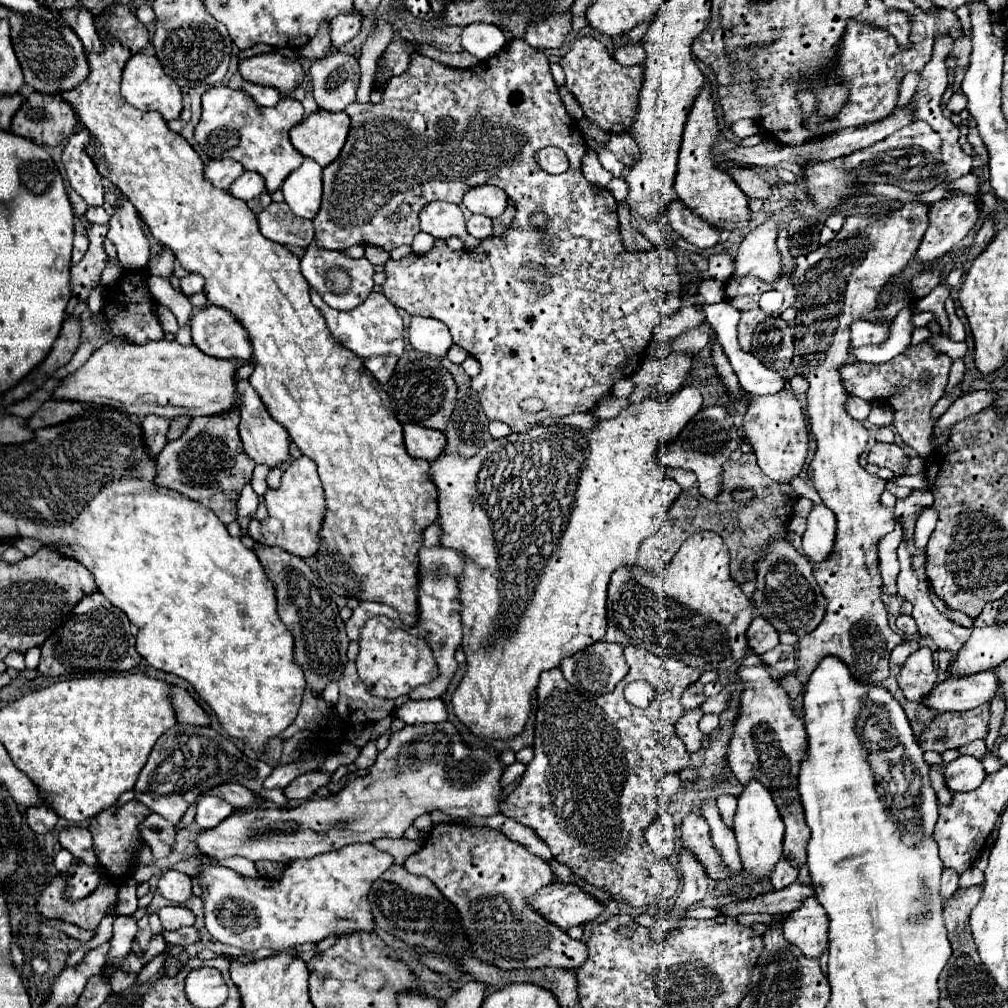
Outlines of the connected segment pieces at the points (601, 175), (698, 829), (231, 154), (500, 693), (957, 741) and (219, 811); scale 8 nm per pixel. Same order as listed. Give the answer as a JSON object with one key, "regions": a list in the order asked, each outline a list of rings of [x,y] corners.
{"regions":[[[[587,151],[587,155],[583,157],[583,163],[581,163],[581,169],[583,169],[585,179],[597,187],[607,187],[607,183],[613,179],[613,175],[609,171],[605,171],[603,165],[599,163],[595,151]]],[[[687,813],[679,829],[683,845],[695,853],[695,857],[703,863],[707,875],[717,881],[725,879],[725,873],[721,873],[721,857],[717,857],[717,851],[713,845],[709,845],[709,827],[705,821],[695,813]]],[[[225,85],[203,93],[203,115],[195,127],[195,139],[209,159],[235,159],[245,169],[265,177],[267,191],[277,191],[285,177],[295,171],[303,155],[291,145],[289,129],[303,119],[303,105],[293,97],[283,97],[275,107],[261,107],[245,91],[233,91]]],[[[685,385],[669,399],[669,403],[643,401],[637,405],[629,405],[613,419],[597,419],[591,429],[581,429],[571,425],[533,427],[531,431],[511,433],[507,437],[491,441],[489,445],[485,445],[485,449],[481,449],[481,453],[473,455],[471,459],[461,459],[453,453],[441,453],[441,457],[431,463],[429,475],[433,477],[433,483],[439,489],[439,521],[443,527],[441,545],[453,547],[465,557],[465,573],[461,575],[461,603],[463,603],[461,647],[467,657],[467,671],[459,687],[455,689],[451,703],[455,707],[455,715],[459,717],[461,723],[465,723],[471,729],[471,733],[493,739],[505,739],[521,733],[531,711],[531,693],[539,683],[539,675],[547,669],[559,667],[561,659],[571,657],[577,651],[583,651],[589,645],[603,639],[607,627],[605,601],[607,601],[607,585],[611,573],[621,565],[635,563],[643,539],[657,533],[657,529],[667,519],[673,501],[681,495],[681,487],[665,473],[659,461],[659,449],[665,441],[677,439],[677,435],[685,429],[685,425],[699,413],[701,403],[703,403],[701,391],[697,387]]],[[[981,705],[973,711],[961,713],[941,713],[935,721],[923,731],[919,737],[919,745],[923,751],[933,749],[943,753],[947,749],[955,749],[975,739],[987,737],[989,725],[989,705]]],[[[203,795],[197,803],[197,815],[195,821],[201,829],[211,829],[213,825],[221,823],[225,817],[233,813],[233,807],[215,795]]]]}

